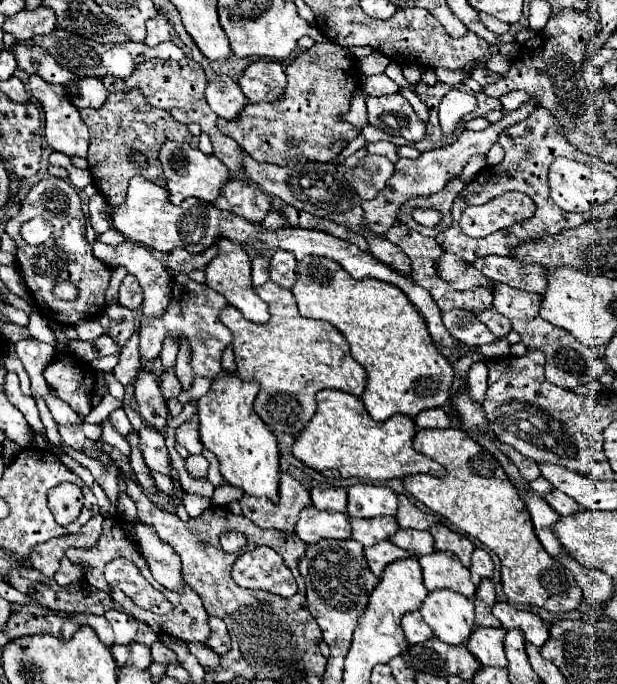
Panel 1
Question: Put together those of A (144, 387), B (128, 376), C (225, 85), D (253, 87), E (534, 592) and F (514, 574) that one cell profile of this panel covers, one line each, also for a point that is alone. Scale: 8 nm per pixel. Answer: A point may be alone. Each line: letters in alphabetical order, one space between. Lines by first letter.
A
B
C
D
E F

